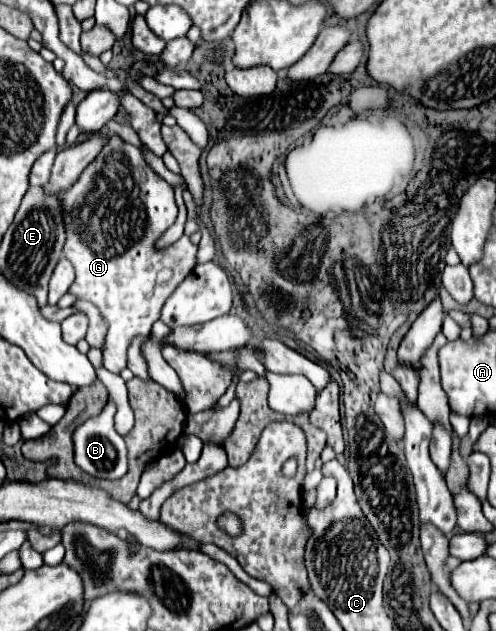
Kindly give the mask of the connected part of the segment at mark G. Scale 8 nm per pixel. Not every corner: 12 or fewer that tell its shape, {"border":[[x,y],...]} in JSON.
{"border":[[111,135],[63,193],[71,293],[119,373],[195,267],[173,187]]}

